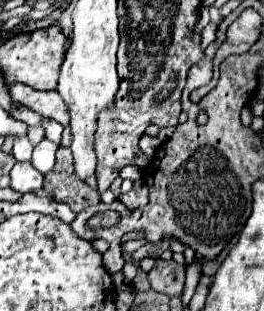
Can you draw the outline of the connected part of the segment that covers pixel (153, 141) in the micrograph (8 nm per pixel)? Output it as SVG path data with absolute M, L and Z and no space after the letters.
M143 134L143 136L141 136L141 142L139 142L139 148L145 152L145 156L153 158L153 154L157 152L157 148L159 148L161 144L163 144L163 142L159 140L159 136L147 136L147 134Z

